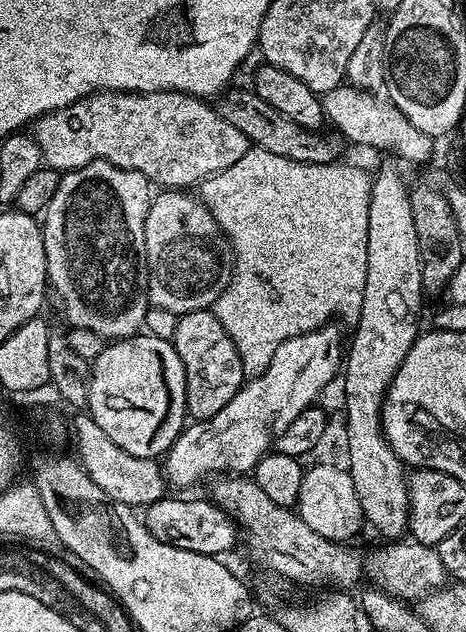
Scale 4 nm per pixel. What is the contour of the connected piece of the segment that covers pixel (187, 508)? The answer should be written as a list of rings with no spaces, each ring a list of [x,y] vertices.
[[[166,496],[150,506],[144,507],[143,521],[147,532],[163,544],[183,548],[187,552],[225,556],[225,553],[237,542],[239,527],[228,512],[216,502],[201,498],[172,498]]]

